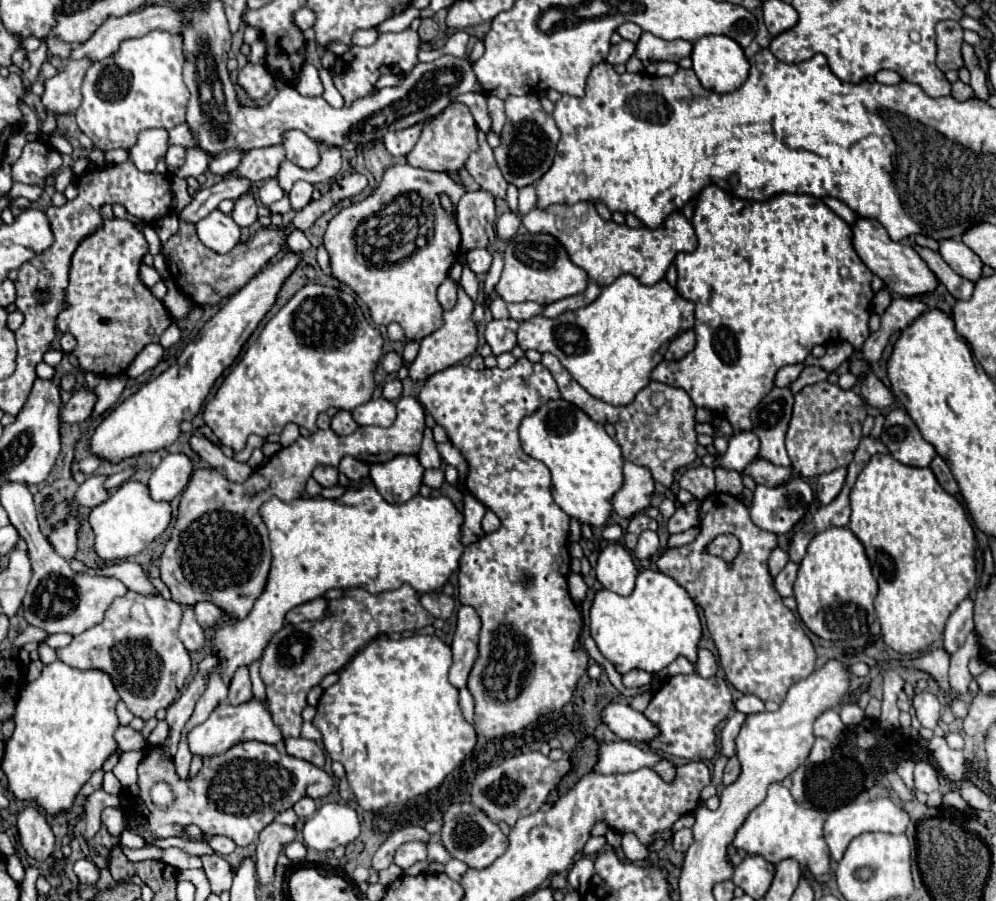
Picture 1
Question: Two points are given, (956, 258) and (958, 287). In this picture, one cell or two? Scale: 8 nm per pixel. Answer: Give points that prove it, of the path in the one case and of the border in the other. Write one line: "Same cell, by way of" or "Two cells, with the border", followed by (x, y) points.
Two cells, with the border (939, 252), (944, 261), (958, 275), (975, 284)

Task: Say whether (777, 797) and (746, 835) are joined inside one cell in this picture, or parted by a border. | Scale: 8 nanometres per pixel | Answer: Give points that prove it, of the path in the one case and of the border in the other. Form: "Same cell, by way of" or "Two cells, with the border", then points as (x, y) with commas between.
Same cell, by way of (769, 819)

